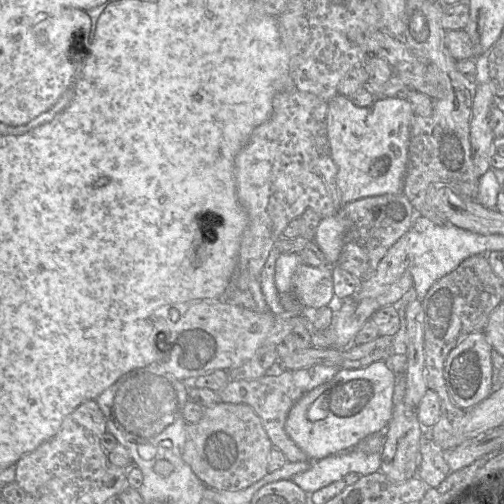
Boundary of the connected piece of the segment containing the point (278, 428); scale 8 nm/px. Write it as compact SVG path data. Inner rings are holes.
M314 365L299 370L279 370L254 380L229 381L219 392L221 402L249 405L261 419L273 447L280 450L287 462L306 462L308 456L290 439L285 431L287 416L294 404L306 393L331 380L338 367Z

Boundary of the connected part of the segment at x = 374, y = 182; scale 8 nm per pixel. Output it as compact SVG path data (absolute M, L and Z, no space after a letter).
M339 94L328 102L326 135L338 168L336 183L343 205L361 198L403 193L414 116L409 101L400 98L376 98L370 107L362 108Z

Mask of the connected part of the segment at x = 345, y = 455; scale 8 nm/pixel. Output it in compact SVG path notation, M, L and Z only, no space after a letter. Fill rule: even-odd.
M347 450L313 461L306 471L294 475L290 480L307 495L311 495L315 491L343 479L350 472L364 476L379 471L380 466L380 453Z

